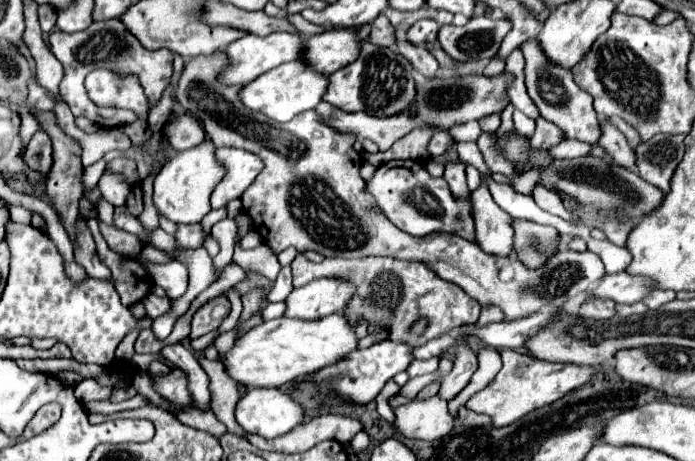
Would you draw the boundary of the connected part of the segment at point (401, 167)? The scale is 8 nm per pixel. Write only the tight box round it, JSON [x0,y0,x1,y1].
[368,159,474,241]

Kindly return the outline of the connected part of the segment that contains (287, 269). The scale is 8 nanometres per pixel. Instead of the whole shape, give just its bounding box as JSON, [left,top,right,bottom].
[268,266,292,303]

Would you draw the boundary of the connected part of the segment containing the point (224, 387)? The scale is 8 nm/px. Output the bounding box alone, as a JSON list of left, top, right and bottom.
[200,357,246,437]

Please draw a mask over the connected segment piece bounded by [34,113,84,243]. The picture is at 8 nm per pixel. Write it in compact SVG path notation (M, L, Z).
M34 113L36 119L40 121L40 127L50 135L52 139L52 157L54 157L54 163L52 163L52 169L46 177L46 195L50 197L52 201L52 207L54 211L58 213L60 217L60 223L64 225L68 237L72 243L76 243L76 221L80 217L80 211L78 211L78 203L84 195L84 189L82 189L82 173L84 173L84 165L82 165L82 159L80 159L80 143L78 141L72 141L70 135L66 135L60 125L56 125L56 115L54 113Z

